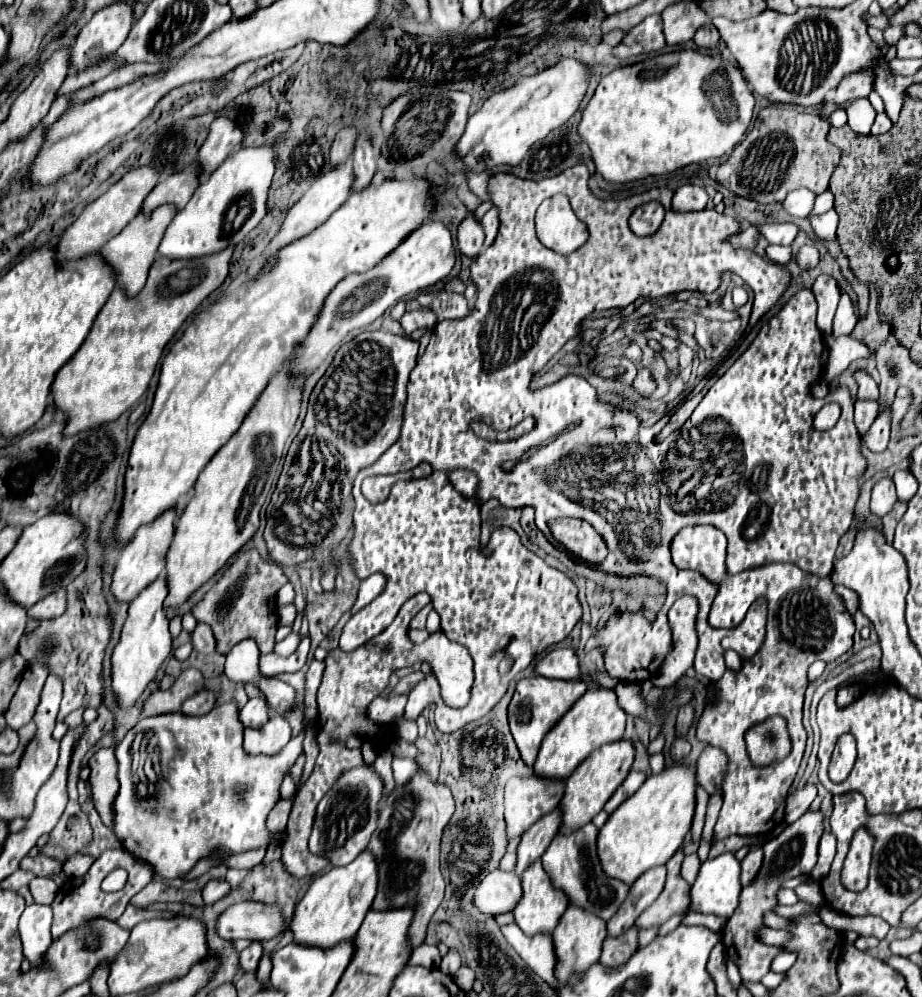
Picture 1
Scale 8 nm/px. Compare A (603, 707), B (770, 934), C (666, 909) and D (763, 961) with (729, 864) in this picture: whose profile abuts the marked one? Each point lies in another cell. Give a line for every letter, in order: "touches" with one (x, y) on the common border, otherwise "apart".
A: apart
B: apart
C: touches (689, 899)
D: touches (737, 904)

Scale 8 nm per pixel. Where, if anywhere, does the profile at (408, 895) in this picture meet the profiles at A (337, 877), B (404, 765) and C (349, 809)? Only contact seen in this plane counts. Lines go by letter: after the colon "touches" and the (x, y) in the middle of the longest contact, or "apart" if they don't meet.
A: touches (377, 875)
B: touches (409, 780)
C: touches (375, 824)

